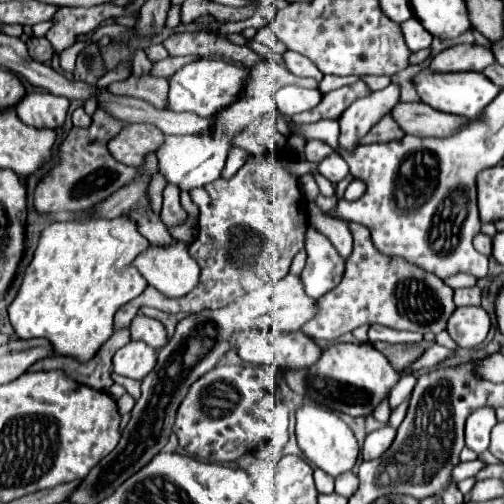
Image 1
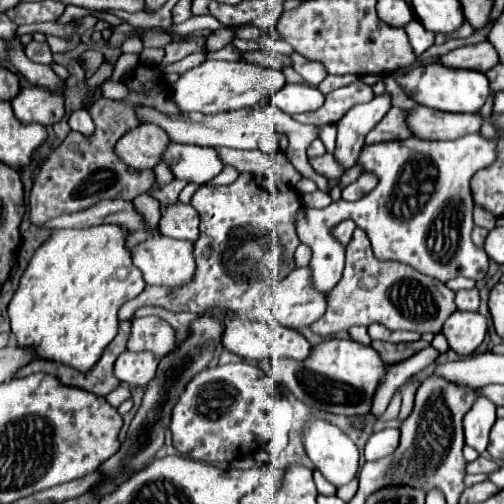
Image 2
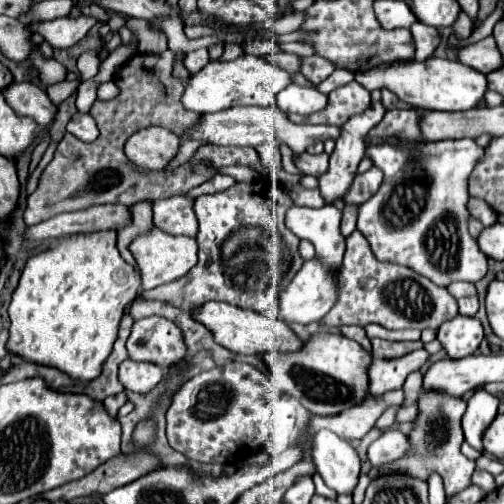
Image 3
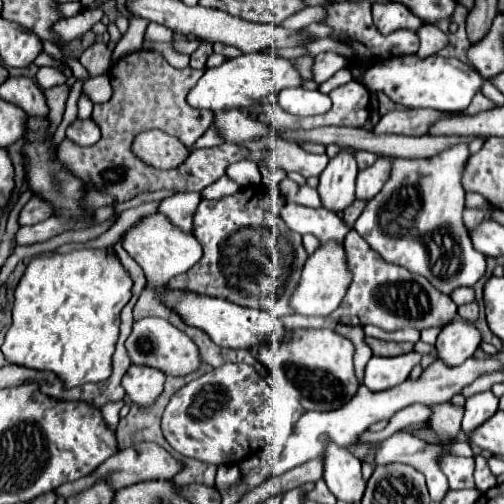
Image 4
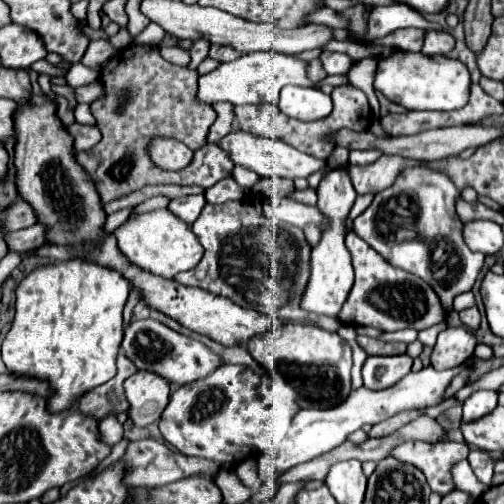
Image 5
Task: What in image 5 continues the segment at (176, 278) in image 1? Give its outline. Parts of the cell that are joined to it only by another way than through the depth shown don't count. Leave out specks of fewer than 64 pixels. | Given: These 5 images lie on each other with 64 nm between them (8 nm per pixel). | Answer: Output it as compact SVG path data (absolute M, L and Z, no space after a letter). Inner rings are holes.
M166 208L130 218L128 222L124 222L122 226L118 226L114 230L114 236L118 240L120 252L130 262L134 262L142 270L162 276L162 278L174 278L178 272L190 270L202 258L202 244L198 242L198 238L190 230L190 226L184 224L182 220L178 220L176 216L172 216L172 212L168 212Z

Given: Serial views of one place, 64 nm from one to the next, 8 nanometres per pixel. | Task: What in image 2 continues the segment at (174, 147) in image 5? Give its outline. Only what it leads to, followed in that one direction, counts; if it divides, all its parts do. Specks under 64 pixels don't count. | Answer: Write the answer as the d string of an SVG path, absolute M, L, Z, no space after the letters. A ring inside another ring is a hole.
M140 124L116 142L114 152L120 154L128 166L142 170L154 168L168 144L170 138L162 128L158 128L156 124Z

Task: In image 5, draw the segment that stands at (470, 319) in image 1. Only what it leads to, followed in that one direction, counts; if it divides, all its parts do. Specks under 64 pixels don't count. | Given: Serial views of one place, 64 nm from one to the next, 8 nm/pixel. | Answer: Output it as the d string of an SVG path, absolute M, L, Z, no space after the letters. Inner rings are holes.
M448 326L438 334L438 342L432 352L432 366L446 370L464 364L476 348L478 340L474 330L464 326Z

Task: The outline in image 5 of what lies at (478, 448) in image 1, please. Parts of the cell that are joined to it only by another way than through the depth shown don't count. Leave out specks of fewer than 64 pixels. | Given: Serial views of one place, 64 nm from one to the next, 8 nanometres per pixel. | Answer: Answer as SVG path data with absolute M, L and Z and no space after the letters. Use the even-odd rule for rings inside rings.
M480 390L474 392L468 400L464 400L464 422L472 422L472 420L480 420L484 418L488 412L492 412L498 406L498 392L494 390Z

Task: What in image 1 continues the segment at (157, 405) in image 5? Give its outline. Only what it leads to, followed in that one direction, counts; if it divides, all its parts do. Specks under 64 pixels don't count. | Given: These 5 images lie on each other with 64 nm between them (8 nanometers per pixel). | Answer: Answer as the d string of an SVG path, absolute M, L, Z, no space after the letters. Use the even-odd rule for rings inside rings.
M130 340L124 348L120 348L114 356L114 372L134 378L134 380L142 380L156 364L156 350L148 348L148 344L138 342L138 340Z

